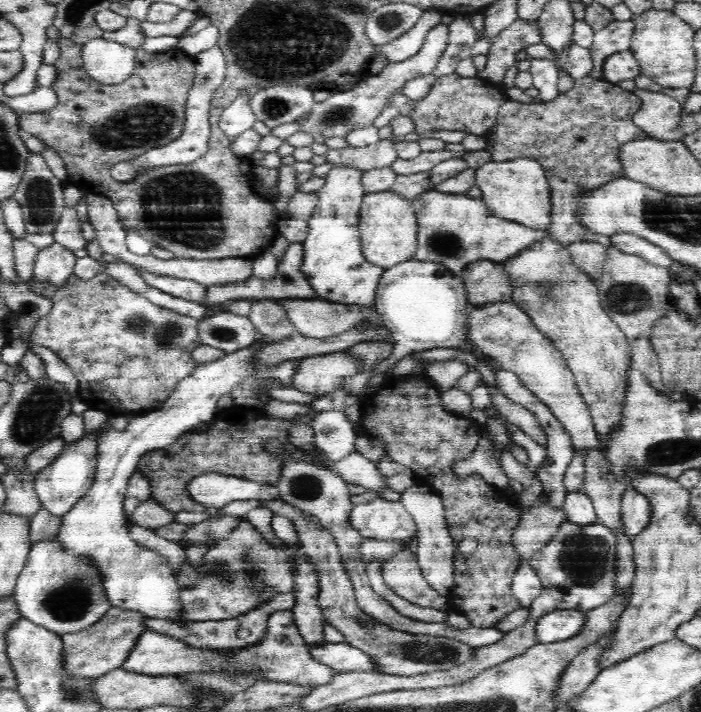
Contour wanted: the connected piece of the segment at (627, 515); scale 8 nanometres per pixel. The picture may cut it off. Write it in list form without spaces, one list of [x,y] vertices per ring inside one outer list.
[[[628,489],[620,500],[620,524],[628,535],[636,535],[648,524],[649,506],[644,495]]]

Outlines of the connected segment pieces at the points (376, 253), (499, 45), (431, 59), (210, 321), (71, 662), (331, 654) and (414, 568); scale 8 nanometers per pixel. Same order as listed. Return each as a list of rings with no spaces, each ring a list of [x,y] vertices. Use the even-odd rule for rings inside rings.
[[[392,189],[382,190],[365,193],[360,207],[359,233],[367,259],[385,269],[412,259],[417,246],[417,219],[411,199]]]
[[[515,20],[492,39],[484,70],[478,73],[481,80],[498,85],[504,79],[508,66],[514,65],[515,54],[530,44],[540,42],[537,23]]]
[[[443,23],[437,24],[427,32],[422,46],[414,56],[402,62],[390,62],[380,74],[366,76],[357,87],[350,91],[338,89],[337,93],[325,102],[316,103],[310,111],[312,114],[310,114],[310,120],[306,122],[306,129],[310,129],[314,135],[321,133],[325,138],[332,136],[344,138],[346,131],[350,131],[353,127],[370,125],[396,94],[403,94],[404,88],[412,80],[420,80],[420,78],[433,75],[448,41],[449,28]]]
[[[223,311],[200,316],[196,326],[197,340],[202,345],[235,353],[254,345],[256,328],[248,317]]]
[[[112,606],[99,622],[63,635],[67,666],[74,670],[75,674],[96,678],[119,669],[126,664],[128,657],[134,652],[144,634],[152,630],[152,624],[152,616],[144,614],[142,610]]]
[[[323,641],[305,644],[305,648],[312,659],[336,672],[372,670],[372,665],[368,665],[368,655],[346,643]]]
[[[405,546],[386,560],[382,568],[386,583],[398,595],[423,608],[450,610],[451,595],[444,595],[434,589],[418,565],[418,554],[412,546]]]

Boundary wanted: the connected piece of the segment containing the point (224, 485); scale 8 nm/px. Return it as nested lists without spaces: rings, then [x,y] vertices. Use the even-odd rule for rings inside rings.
[[[204,473],[191,478],[181,487],[181,492],[204,507],[214,508],[220,508],[233,500],[270,500],[279,496],[277,487],[218,473]]]

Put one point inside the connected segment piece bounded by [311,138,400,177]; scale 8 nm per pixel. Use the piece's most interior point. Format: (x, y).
(383, 153)

